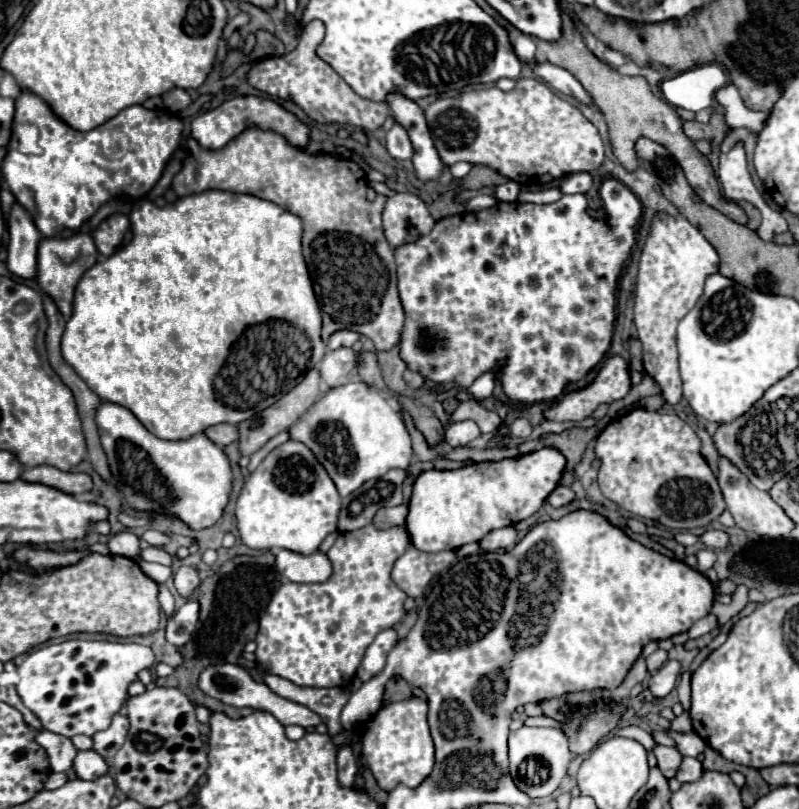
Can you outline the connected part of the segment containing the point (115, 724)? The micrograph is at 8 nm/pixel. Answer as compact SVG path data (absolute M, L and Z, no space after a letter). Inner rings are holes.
M117 713L105 731L93 733L93 737L91 737L93 749L105 759L115 757L115 753L121 749L125 737L127 737L127 729L129 729L129 719L121 713Z

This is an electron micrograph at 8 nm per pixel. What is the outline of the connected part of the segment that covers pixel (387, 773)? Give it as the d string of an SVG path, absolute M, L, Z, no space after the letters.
M407 699L381 709L365 725L361 755L365 757L377 785L383 791L391 791L397 785L419 787L431 775L435 765L435 745L427 725L427 703Z

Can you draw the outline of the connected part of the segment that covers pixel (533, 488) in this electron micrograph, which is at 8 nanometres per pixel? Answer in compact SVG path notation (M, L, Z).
M543 447L539 451L519 455L513 459L503 461L485 461L485 463L471 463L455 471L425 471L415 479L413 495L409 501L409 515L407 515L407 533L411 537L411 543L419 551L427 553L439 553L439 551L455 551L467 543L481 541L489 531L501 529L507 525L515 525L533 513L539 511L539 507L545 503L549 493L559 485L559 477L563 475L563 469L567 465L565 455L555 447Z

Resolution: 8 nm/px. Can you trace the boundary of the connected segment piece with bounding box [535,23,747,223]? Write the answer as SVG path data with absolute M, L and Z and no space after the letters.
M569 23L565 25L563 37L559 41L541 41L535 39L537 43L537 51L545 55L545 59L553 65L559 65L563 69L567 69L591 95L593 103L601 109L607 127L609 127L609 139L613 145L613 155L619 159L619 163L627 169L627 171L635 171L637 169L637 155L635 155L635 141L639 137L649 137L653 141L657 141L659 145L663 145L665 149L669 149L671 155L677 157L677 163L681 165L689 185L693 187L693 191L701 197L701 201L705 201L709 207L721 211L723 215L727 215L729 219L737 221L737 223L747 223L745 211L723 197L719 181L707 161L707 157L703 157L691 139L687 139L687 135L683 133L681 118L675 111L674 107L667 105L663 99L657 99L651 93L649 83L643 77L625 77L619 71L611 69L607 63L601 63L583 43L583 37L575 31L575 27Z

